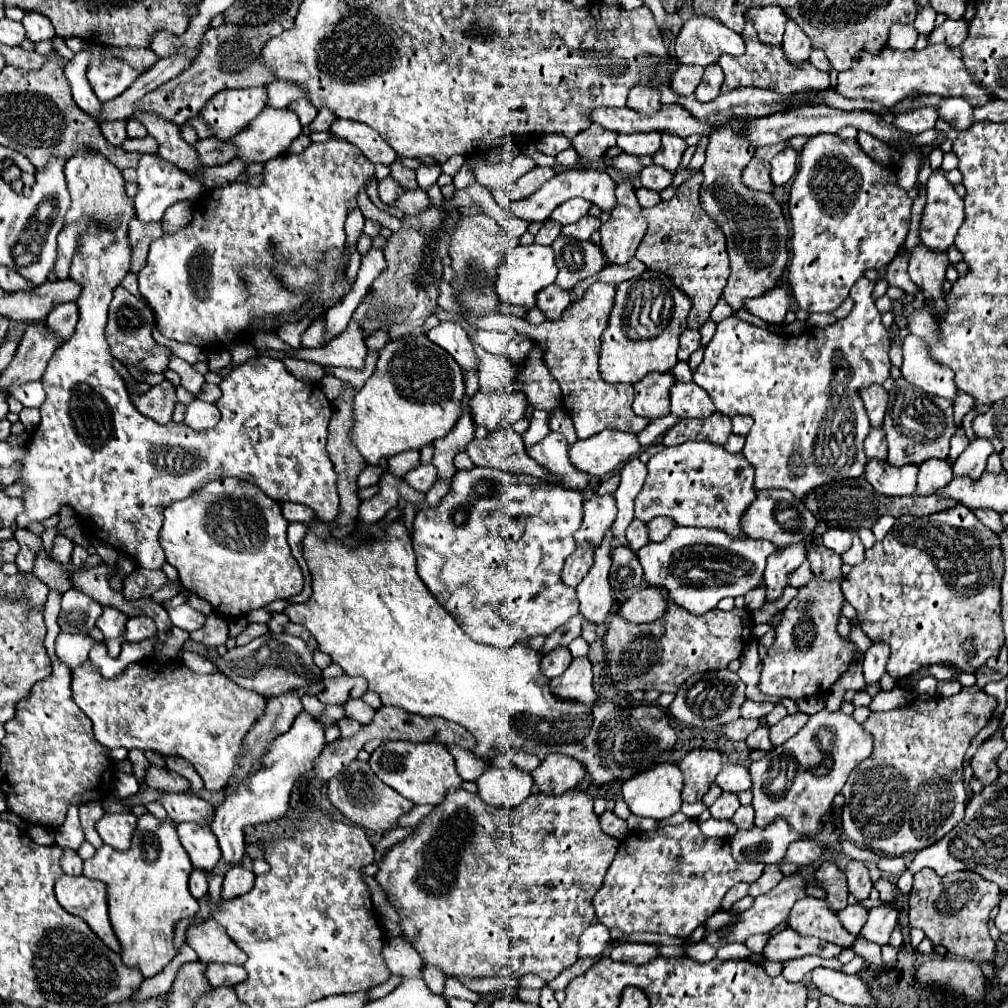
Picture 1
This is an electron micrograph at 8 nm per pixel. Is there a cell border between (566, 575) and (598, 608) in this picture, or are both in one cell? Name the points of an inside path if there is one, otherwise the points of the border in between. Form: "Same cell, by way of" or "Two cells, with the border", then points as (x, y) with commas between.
Two cells, with the border (576, 589), (581, 580), (592, 570), (594, 549)

